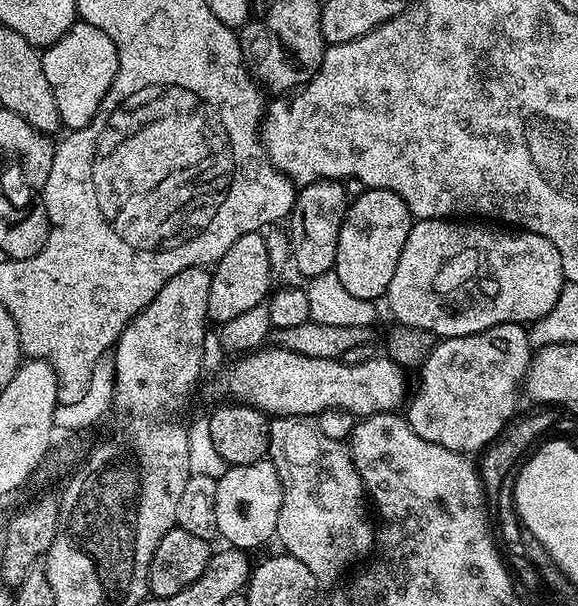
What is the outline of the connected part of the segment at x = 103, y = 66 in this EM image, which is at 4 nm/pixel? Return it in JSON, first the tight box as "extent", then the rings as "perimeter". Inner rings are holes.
{"extent":[43,21,118,131],"perimeter":[[[78,21],[51,47],[43,52],[46,81],[54,89],[54,101],[58,101],[60,122],[68,131],[77,131],[98,113],[106,93],[112,88],[118,73],[118,49],[102,29]]]}

